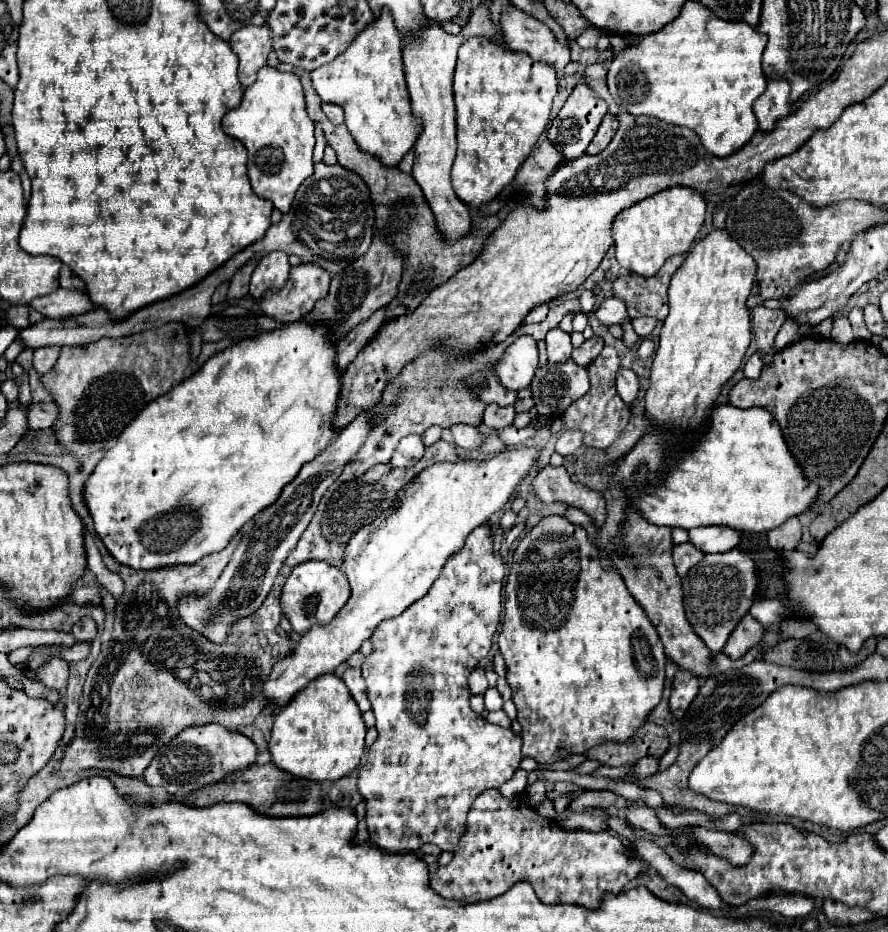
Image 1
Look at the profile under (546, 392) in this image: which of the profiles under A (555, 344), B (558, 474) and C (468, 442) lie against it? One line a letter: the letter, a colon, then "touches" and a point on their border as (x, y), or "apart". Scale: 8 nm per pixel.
A: touches (559, 362)
B: apart
C: apart

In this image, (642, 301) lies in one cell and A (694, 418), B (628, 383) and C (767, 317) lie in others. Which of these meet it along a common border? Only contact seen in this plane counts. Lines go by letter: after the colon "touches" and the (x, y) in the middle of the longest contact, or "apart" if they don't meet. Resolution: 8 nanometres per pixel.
A: touches (668, 288)
B: apart
C: apart

